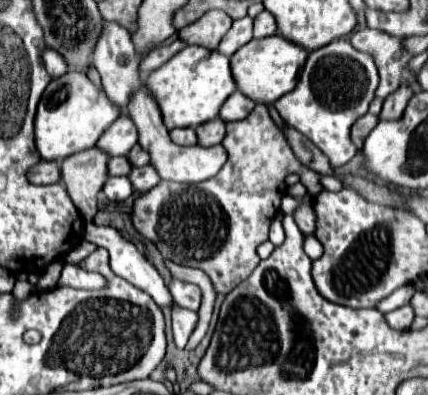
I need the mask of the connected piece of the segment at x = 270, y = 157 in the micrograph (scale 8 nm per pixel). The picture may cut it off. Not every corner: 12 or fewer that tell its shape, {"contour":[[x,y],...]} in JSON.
{"contour":[[268,107],[226,123],[228,161],[160,181],[132,225],[230,293],[304,167]]}

